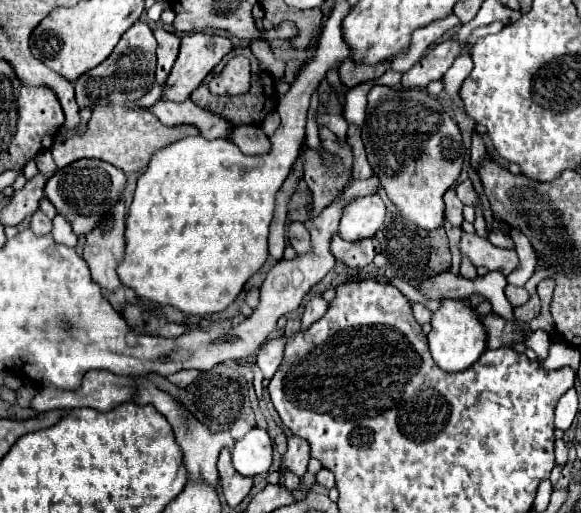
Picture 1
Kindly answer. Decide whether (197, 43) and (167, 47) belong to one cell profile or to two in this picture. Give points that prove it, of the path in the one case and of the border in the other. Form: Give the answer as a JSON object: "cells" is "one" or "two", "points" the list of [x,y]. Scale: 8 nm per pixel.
{"cells":"two","points":[[161,85],[169,77],[178,56],[180,38]]}

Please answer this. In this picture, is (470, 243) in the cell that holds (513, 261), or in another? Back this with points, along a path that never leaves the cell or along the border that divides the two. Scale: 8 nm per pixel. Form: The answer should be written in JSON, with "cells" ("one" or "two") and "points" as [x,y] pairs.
{"cells":"one","points":[[493,253]]}

